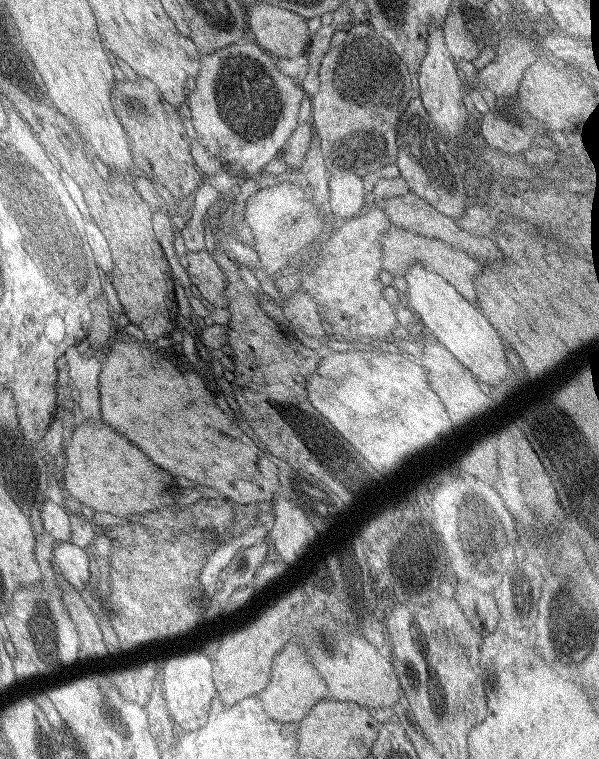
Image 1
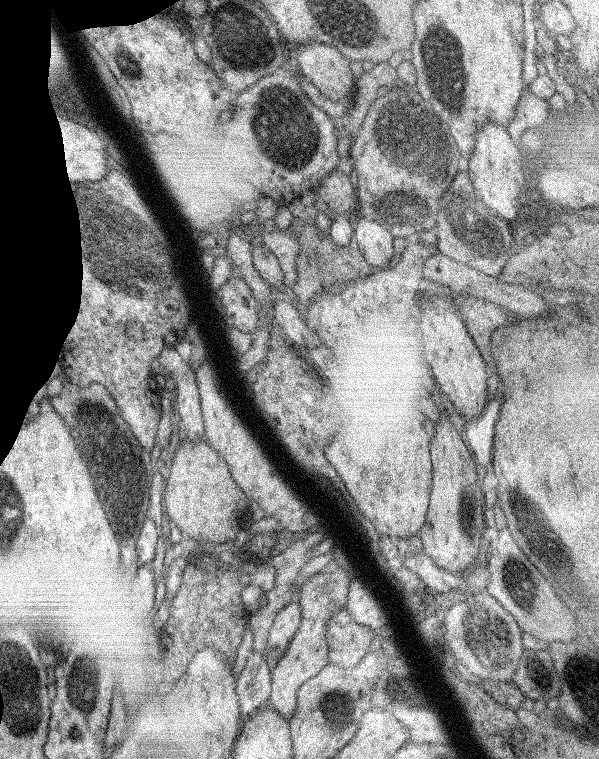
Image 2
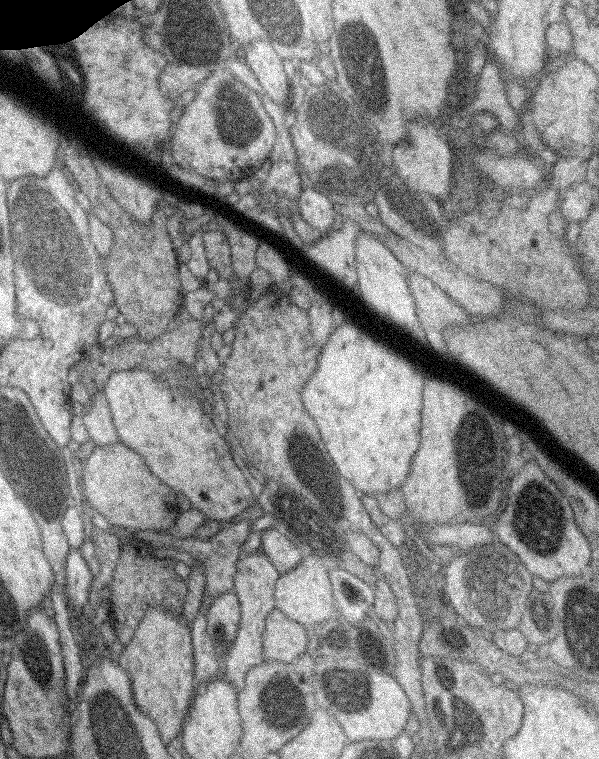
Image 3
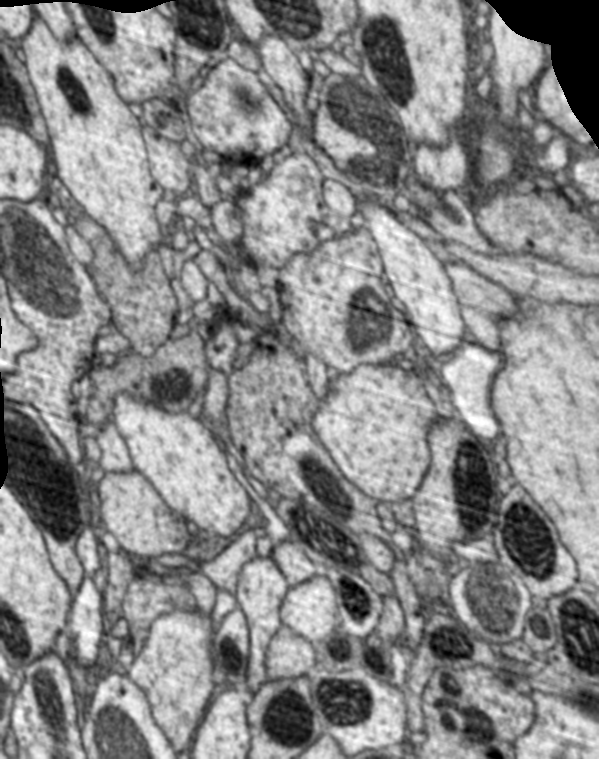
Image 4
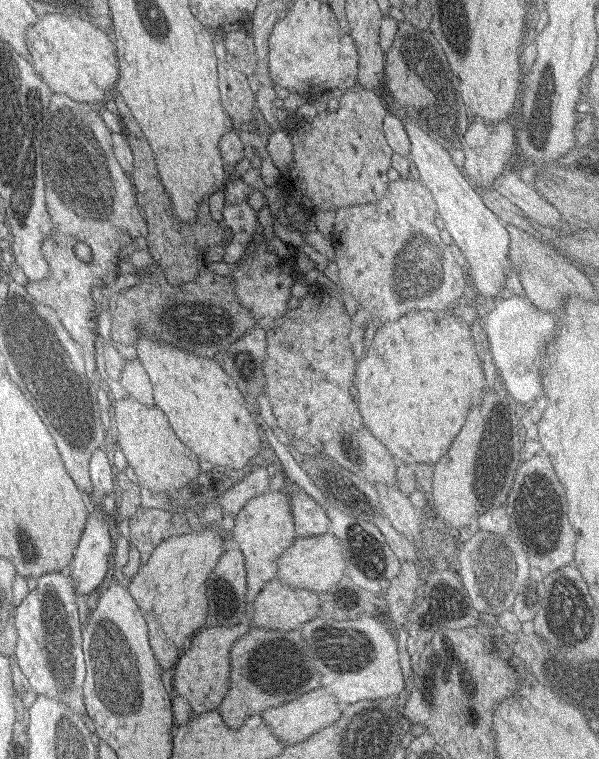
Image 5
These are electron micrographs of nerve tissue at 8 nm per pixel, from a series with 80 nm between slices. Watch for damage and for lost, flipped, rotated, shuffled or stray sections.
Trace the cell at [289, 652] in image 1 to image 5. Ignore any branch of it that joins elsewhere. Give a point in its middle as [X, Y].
[299, 719]

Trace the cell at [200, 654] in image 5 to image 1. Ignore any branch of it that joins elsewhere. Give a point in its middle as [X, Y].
[188, 686]

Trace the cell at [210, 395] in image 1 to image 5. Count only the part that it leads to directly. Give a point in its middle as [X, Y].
[201, 401]

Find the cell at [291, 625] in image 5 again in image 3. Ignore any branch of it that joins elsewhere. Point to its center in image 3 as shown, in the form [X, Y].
[284, 639]

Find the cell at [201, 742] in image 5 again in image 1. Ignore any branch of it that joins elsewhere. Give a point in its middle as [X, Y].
[245, 748]

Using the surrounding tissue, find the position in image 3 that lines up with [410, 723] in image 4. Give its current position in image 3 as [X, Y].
[405, 717]

